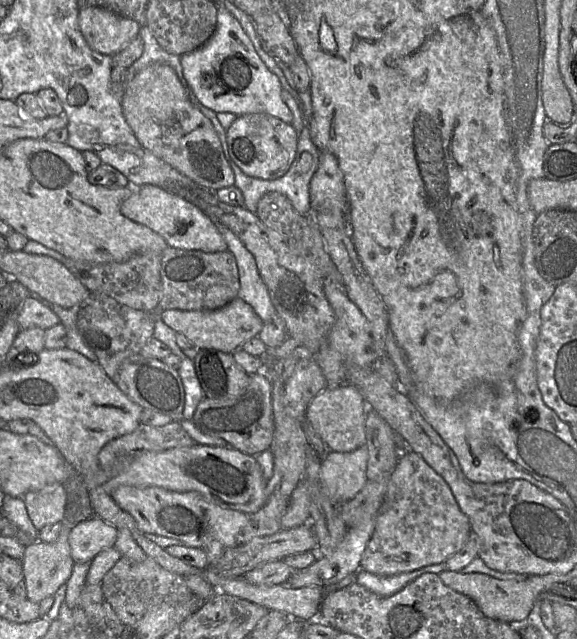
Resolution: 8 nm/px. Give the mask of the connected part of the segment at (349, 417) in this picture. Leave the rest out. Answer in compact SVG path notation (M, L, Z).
M351 385L328 387L309 404L305 420L332 452L352 452L366 445L365 424L369 408L360 392Z

